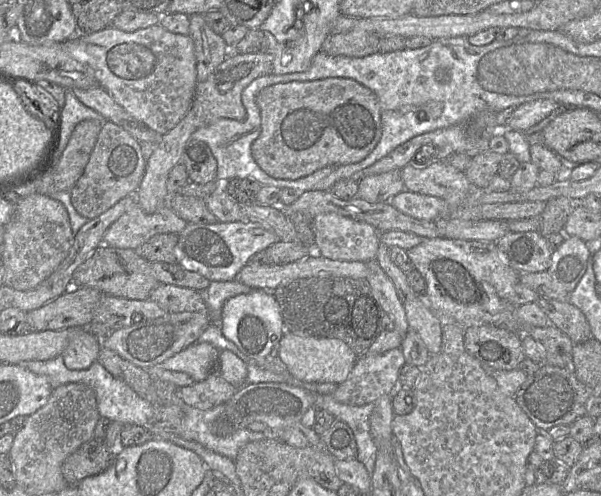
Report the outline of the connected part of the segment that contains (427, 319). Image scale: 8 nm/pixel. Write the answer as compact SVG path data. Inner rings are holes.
M396 284L395 288L405 309L409 330L414 330L419 334L431 355L440 353L442 343L440 319L428 307L423 296L415 292L402 293Z

